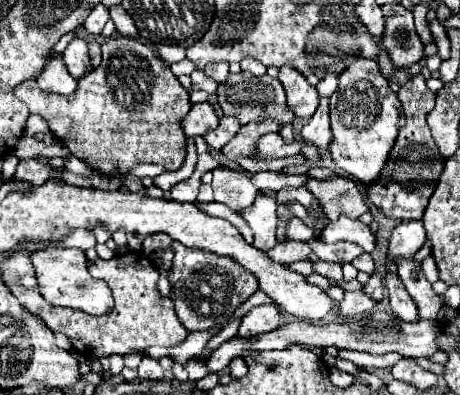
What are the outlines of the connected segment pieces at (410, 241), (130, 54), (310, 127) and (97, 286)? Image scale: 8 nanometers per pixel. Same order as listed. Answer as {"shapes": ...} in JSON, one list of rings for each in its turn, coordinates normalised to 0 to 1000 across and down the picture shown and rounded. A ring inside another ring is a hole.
{"shapes":[[[[876,559],[867,565],[846,605],[841,651],[863,666],[867,656],[893,656],[924,615],[920,559]]],[[[289,94],[241,99],[220,114],[220,129],[224,129],[220,165],[207,175],[207,185],[193,185],[189,195],[180,195],[180,205],[172,205],[163,235],[146,243],[102,235],[85,225],[76,200],[63,200],[28,225],[33,246],[59,261],[67,286],[89,291],[107,311],[111,337],[150,377],[150,387],[176,403],[202,433],[263,448],[302,413],[350,413],[363,433],[393,428],[402,408],[407,357],[393,306],[415,276],[407,225],[389,210],[372,175],[354,165],[346,144],[337,144],[337,129],[328,119],[320,119],[307,104],[293,104]]],[[[711,246],[693,251],[689,281],[663,311],[654,342],[659,342],[659,352],[667,362],[685,367],[689,377],[707,377],[715,367],[715,357],[720,357],[720,316],[715,316],[715,251]]],[[[107,625],[76,635],[67,646],[72,676],[80,686],[80,711],[85,711],[85,737],[107,762],[111,772],[133,772],[133,777],[154,777],[154,782],[176,782],[193,797],[224,797],[246,782],[246,752],[241,732],[233,732],[228,711],[202,706],[189,681],[189,651],[176,630],[150,625]]]]}

